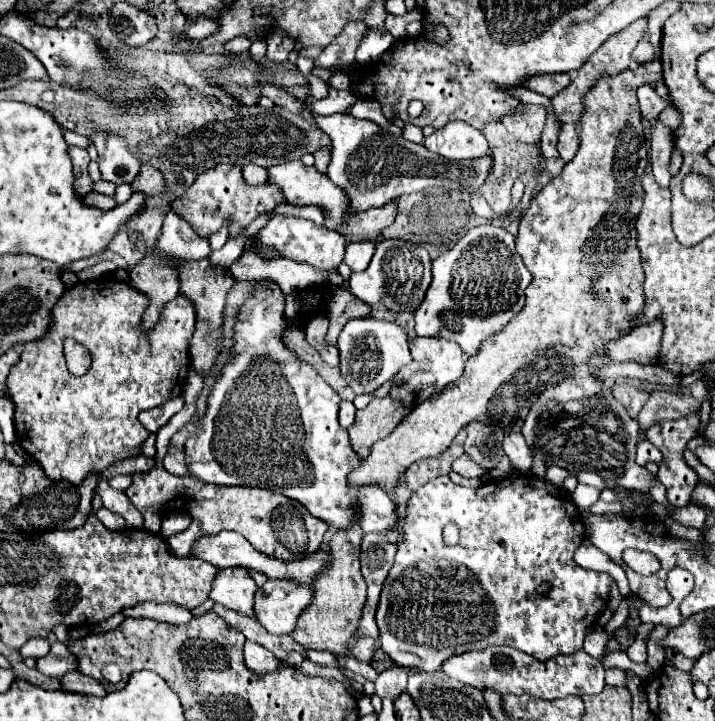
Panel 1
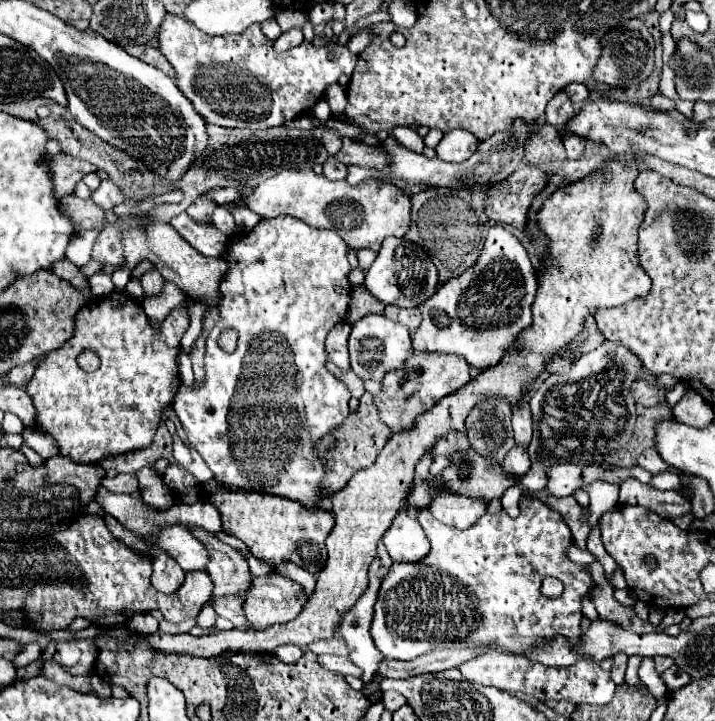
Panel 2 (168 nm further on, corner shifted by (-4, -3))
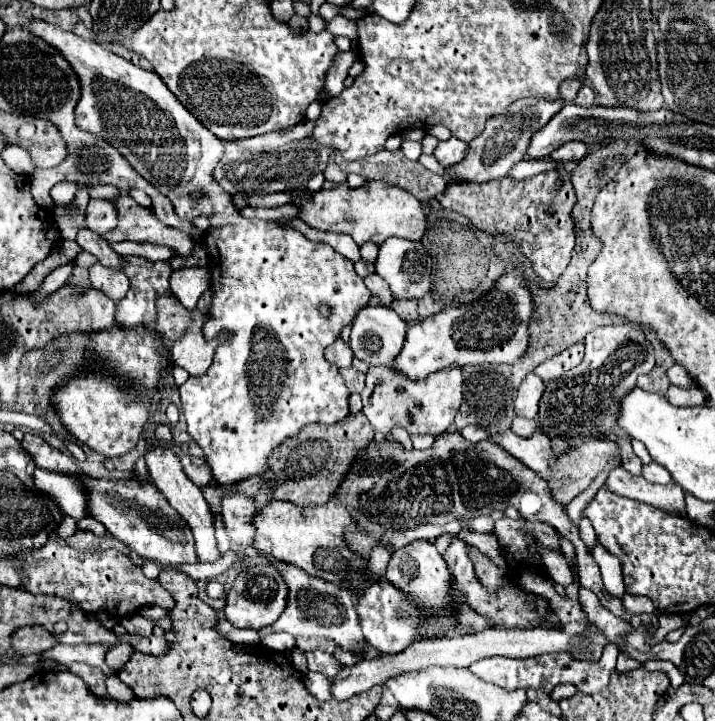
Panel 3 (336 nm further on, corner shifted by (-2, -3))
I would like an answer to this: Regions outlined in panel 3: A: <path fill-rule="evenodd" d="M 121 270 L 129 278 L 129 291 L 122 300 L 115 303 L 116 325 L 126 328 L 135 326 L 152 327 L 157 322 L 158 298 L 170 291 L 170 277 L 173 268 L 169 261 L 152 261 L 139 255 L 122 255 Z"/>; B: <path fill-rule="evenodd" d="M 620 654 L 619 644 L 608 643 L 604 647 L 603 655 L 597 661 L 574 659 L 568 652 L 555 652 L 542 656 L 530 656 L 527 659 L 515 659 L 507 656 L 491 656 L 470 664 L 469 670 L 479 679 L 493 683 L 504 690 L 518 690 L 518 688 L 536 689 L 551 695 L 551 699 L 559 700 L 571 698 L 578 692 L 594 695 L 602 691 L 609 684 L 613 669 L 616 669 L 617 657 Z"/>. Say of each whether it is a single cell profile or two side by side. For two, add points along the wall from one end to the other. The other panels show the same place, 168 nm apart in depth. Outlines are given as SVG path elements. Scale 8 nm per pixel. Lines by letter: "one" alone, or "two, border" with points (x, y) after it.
A: one
B: two, border (578, 691), (571, 682), (567, 681), (559, 683), (550, 693)

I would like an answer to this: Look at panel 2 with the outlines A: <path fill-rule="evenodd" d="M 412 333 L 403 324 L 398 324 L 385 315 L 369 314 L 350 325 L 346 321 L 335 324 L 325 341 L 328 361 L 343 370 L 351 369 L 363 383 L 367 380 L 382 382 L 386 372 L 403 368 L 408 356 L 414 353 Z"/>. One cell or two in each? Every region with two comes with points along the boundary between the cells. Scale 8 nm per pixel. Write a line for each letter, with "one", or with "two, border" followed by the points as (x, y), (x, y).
A: two, border (352, 325), (347, 339), (350, 368)

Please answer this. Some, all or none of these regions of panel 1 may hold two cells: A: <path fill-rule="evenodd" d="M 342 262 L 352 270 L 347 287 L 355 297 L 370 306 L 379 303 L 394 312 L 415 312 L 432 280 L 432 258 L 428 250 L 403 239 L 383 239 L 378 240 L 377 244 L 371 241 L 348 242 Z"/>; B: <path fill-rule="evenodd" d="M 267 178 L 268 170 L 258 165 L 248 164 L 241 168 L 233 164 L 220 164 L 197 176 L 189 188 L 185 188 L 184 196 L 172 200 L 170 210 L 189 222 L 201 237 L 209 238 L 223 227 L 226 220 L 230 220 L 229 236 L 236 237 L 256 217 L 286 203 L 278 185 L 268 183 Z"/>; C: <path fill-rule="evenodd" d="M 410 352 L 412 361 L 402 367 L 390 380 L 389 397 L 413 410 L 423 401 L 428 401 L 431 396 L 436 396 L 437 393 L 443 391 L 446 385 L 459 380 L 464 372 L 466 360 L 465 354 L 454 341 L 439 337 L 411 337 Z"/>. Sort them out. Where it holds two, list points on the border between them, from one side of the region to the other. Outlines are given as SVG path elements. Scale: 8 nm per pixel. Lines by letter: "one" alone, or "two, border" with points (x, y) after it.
A: two, border (376, 244), (368, 265), (360, 271), (352, 272)
B: two, border (242, 168), (242, 176), (248, 183), (261, 184), (267, 182)
C: one

